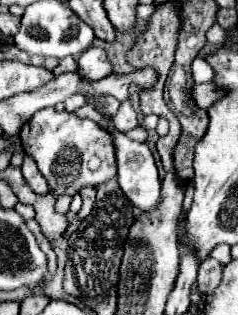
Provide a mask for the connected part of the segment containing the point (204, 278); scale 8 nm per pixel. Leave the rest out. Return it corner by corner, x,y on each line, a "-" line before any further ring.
206,258
206,262
200,264
198,270
198,288
202,294
210,294
218,284
222,276
222,264
214,258

